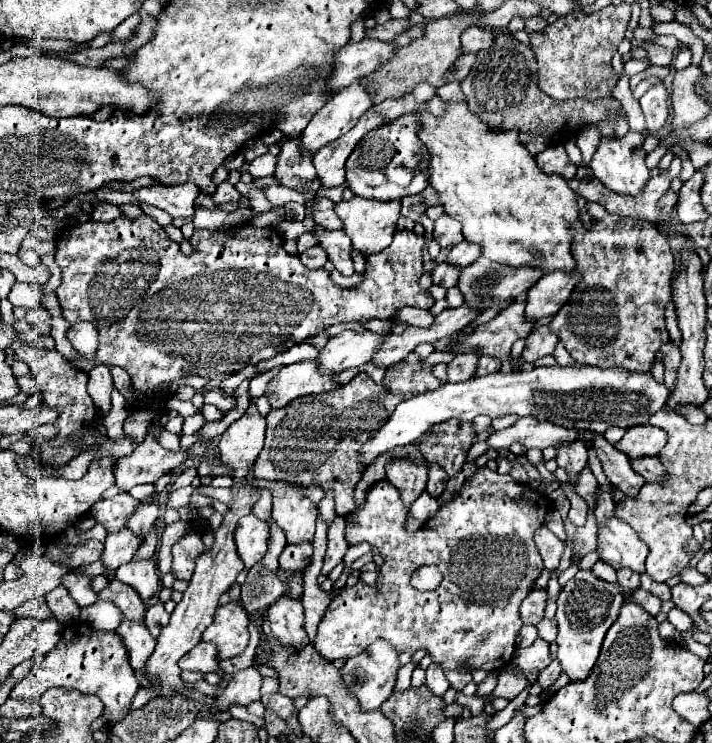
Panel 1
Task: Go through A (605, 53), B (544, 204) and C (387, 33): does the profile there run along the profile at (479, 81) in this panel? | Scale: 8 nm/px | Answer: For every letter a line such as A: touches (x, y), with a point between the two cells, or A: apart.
A: touches (571, 98)
B: touches (479, 118)
C: apart

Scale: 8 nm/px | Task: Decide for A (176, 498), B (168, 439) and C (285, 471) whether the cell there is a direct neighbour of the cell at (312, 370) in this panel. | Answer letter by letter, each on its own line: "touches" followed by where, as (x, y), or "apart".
A: apart
B: apart
C: touches (292, 400)

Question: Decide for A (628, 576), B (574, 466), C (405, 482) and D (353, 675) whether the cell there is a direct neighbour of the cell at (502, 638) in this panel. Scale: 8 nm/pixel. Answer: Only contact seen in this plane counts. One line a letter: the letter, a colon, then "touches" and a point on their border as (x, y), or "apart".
A: apart
B: apart
C: touches (398, 493)
D: touches (372, 643)

